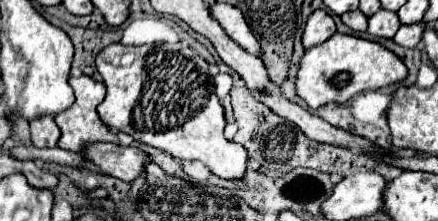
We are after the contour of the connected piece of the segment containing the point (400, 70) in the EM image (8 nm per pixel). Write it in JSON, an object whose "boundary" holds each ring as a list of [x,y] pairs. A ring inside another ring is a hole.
{"boundary":[[[334,34],[324,44],[306,50],[296,76],[296,92],[310,108],[320,108],[328,102],[346,104],[358,92],[398,84],[406,76],[408,68],[404,66],[404,62],[382,44],[350,34]]]}

